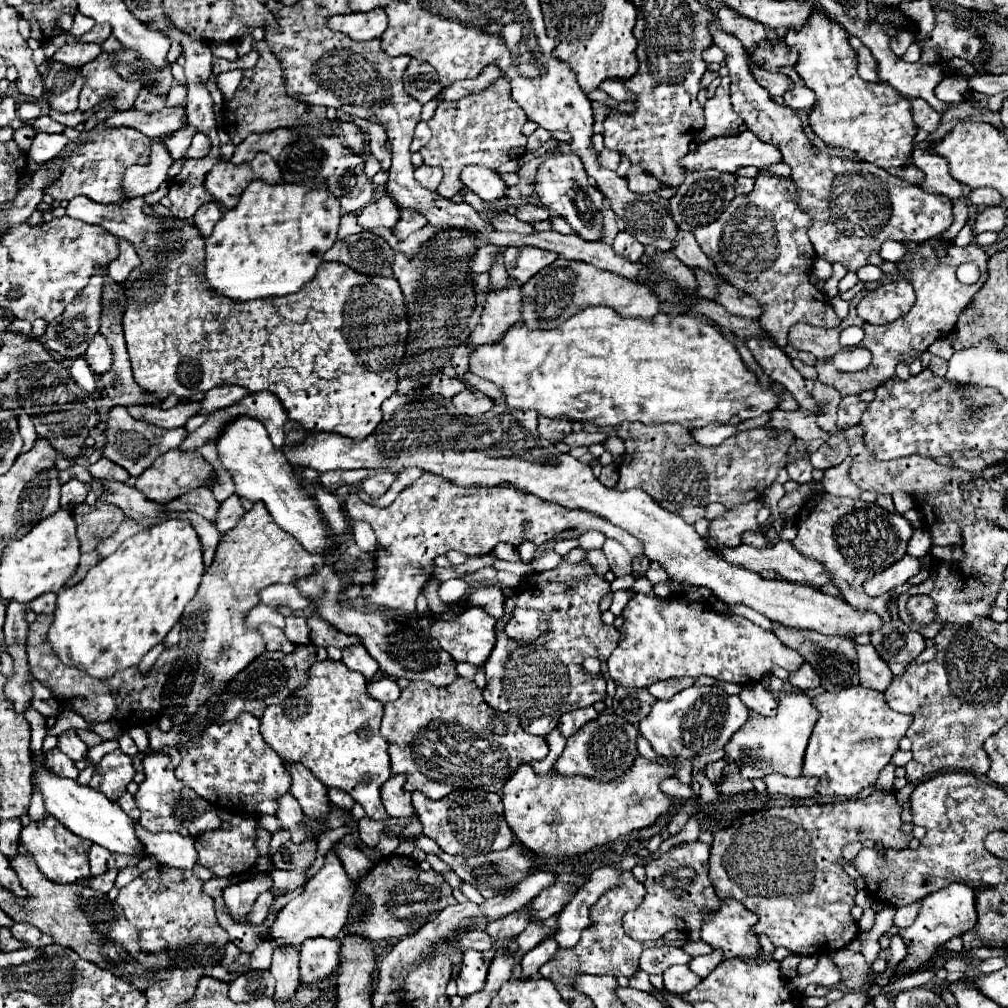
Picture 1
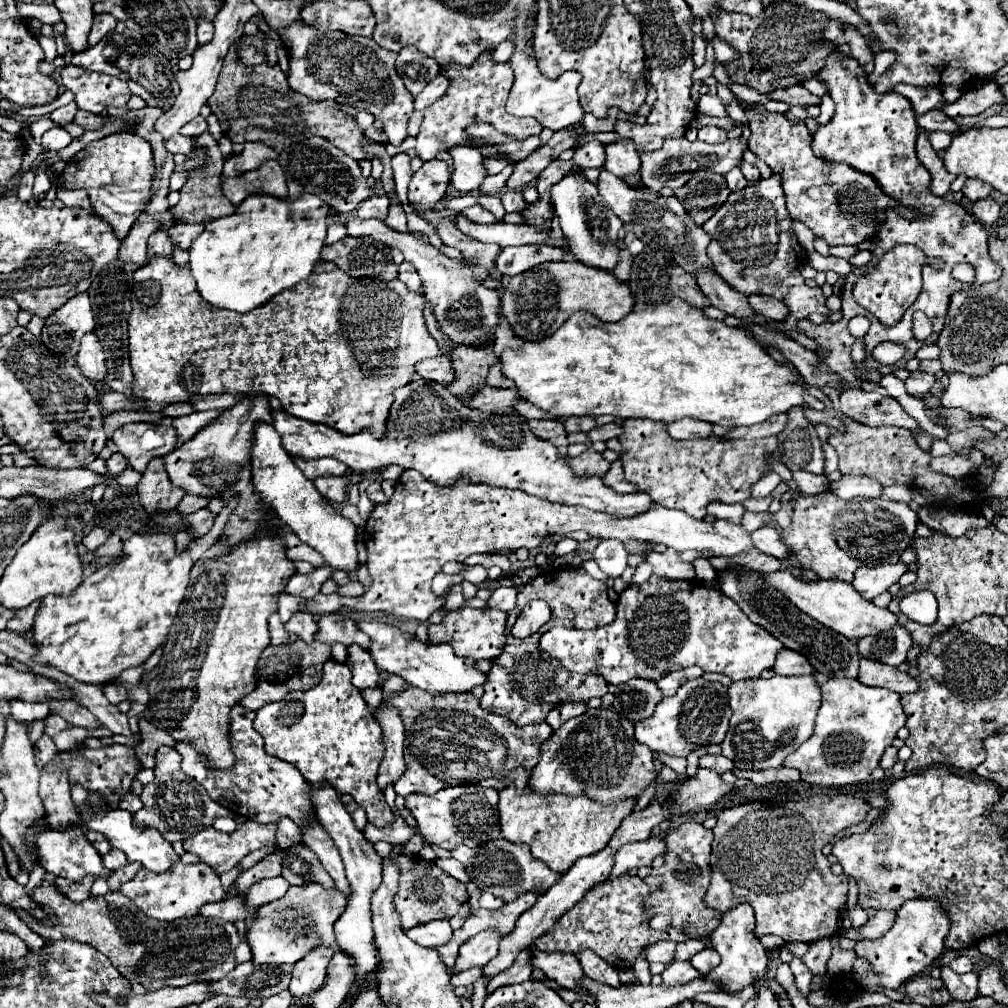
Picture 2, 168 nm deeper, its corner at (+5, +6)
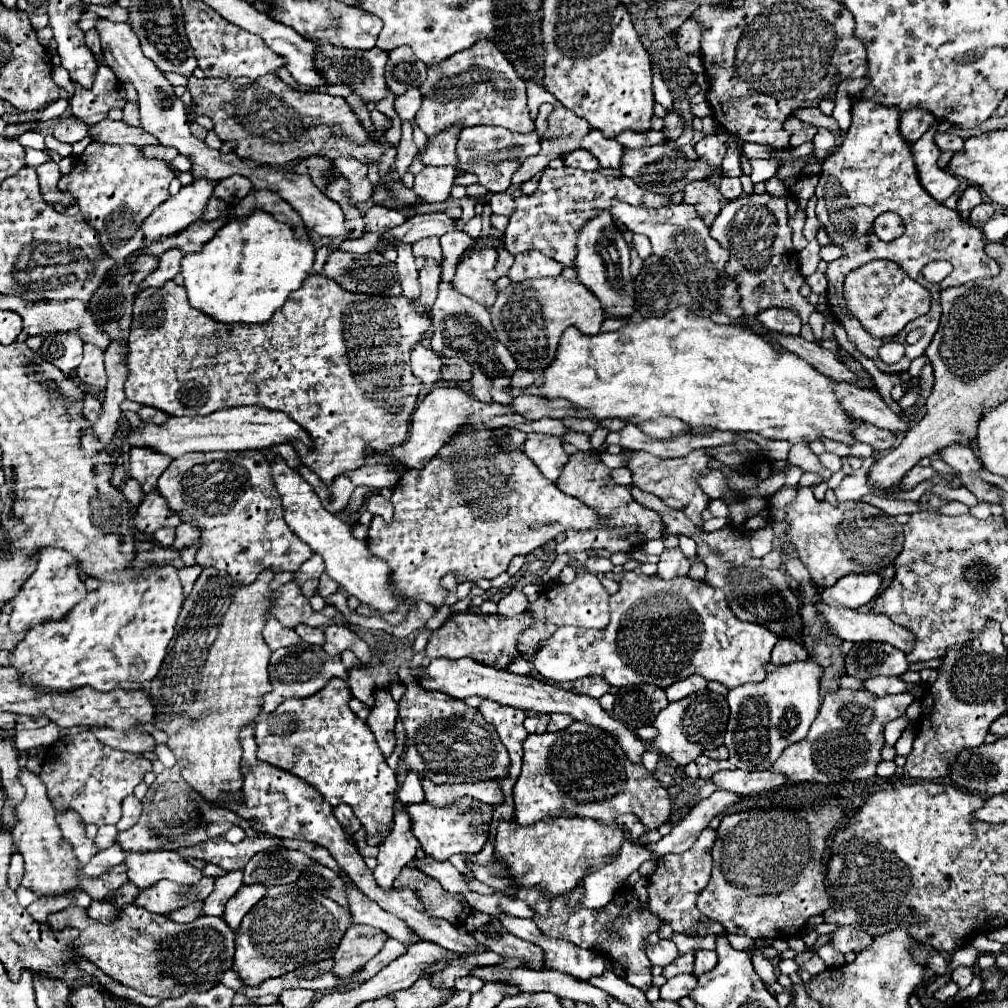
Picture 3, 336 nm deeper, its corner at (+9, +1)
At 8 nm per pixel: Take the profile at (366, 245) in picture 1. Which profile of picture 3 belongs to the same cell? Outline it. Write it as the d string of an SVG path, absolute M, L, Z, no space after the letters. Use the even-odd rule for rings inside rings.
M336 248L328 256L322 274L332 278L332 280L336 280L348 292L380 294L380 296L396 296L396 294L400 294L400 284L398 284L398 276L396 276L396 264L388 262L380 252L350 254L350 252L344 252L344 250Z

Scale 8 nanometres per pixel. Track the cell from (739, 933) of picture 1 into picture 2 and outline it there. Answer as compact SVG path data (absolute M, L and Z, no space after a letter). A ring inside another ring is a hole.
M742 903L734 909L726 911L722 915L722 923L718 925L718 929L710 933L710 939L712 939L712 947L720 953L722 963L716 969L712 969L706 975L706 979L716 981L722 991L738 993L746 985L752 985L766 975L768 957L766 957L766 949L762 947L762 943L754 935L754 911L748 903Z

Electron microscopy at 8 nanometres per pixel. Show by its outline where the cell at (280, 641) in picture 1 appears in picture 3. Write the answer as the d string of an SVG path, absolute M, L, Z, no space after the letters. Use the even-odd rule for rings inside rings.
M270 618L266 622L266 628L262 630L262 636L264 636L264 642L268 644L270 650L278 650L282 646L294 646L294 644L300 642L300 636L292 628L282 626L276 618Z

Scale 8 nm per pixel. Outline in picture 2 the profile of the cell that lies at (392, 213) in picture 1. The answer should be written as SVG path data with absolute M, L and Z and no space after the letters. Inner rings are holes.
M386 195L370 197L358 207L358 217L362 217L362 219L376 217L376 219L384 221L388 217L388 207L390 207L390 199Z

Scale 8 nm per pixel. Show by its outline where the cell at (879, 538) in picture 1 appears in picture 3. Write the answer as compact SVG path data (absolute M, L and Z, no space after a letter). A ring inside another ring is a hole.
M812 486L800 488L794 502L788 504L786 538L792 542L798 558L808 568L812 582L818 588L828 588L850 572L878 572L892 564L902 552L902 524L898 524L894 516L872 516L872 512L866 512L864 506L872 508L866 502L844 502L832 506L828 500L816 500Z

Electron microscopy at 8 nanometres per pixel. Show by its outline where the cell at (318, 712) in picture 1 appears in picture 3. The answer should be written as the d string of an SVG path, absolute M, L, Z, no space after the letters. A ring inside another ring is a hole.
M332 678L320 692L312 694L310 698L284 700L274 712L266 714L260 722L256 722L254 738L258 744L258 760L268 762L286 772L292 772L298 778L306 780L322 794L322 798L330 806L338 806L340 802L344 802L356 808L354 814L366 828L366 842L374 846L374 844L380 844L392 830L398 782L396 782L396 774L390 770L384 758L380 758L380 750L376 750L376 740L372 738L368 724L350 710L348 706L350 698L352 696L346 680Z

